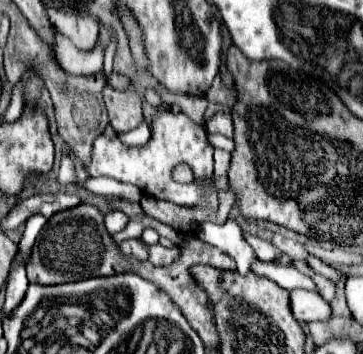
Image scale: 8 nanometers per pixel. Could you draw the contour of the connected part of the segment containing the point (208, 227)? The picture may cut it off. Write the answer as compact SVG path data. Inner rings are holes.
M229 216L225 224L203 222L197 230L197 236L203 242L207 242L231 256L237 264L239 274L251 272L249 268L251 268L251 262L255 260L255 254L251 252L251 246L243 240L241 228L233 216Z

